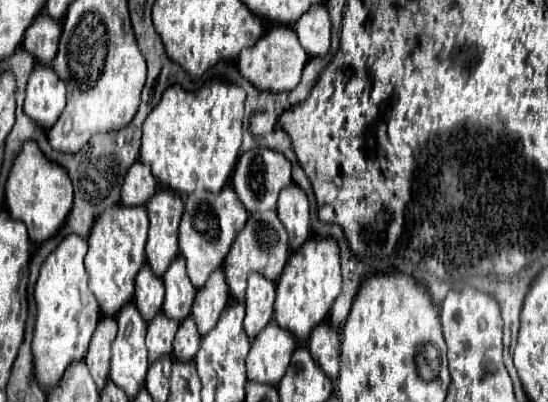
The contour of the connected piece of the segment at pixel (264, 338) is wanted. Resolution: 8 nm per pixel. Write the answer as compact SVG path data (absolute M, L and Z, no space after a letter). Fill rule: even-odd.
M272 320L258 334L258 340L252 340L252 348L246 358L248 380L276 386L286 374L296 346L294 336L290 336L290 332L282 332L282 328L278 328L278 324Z

